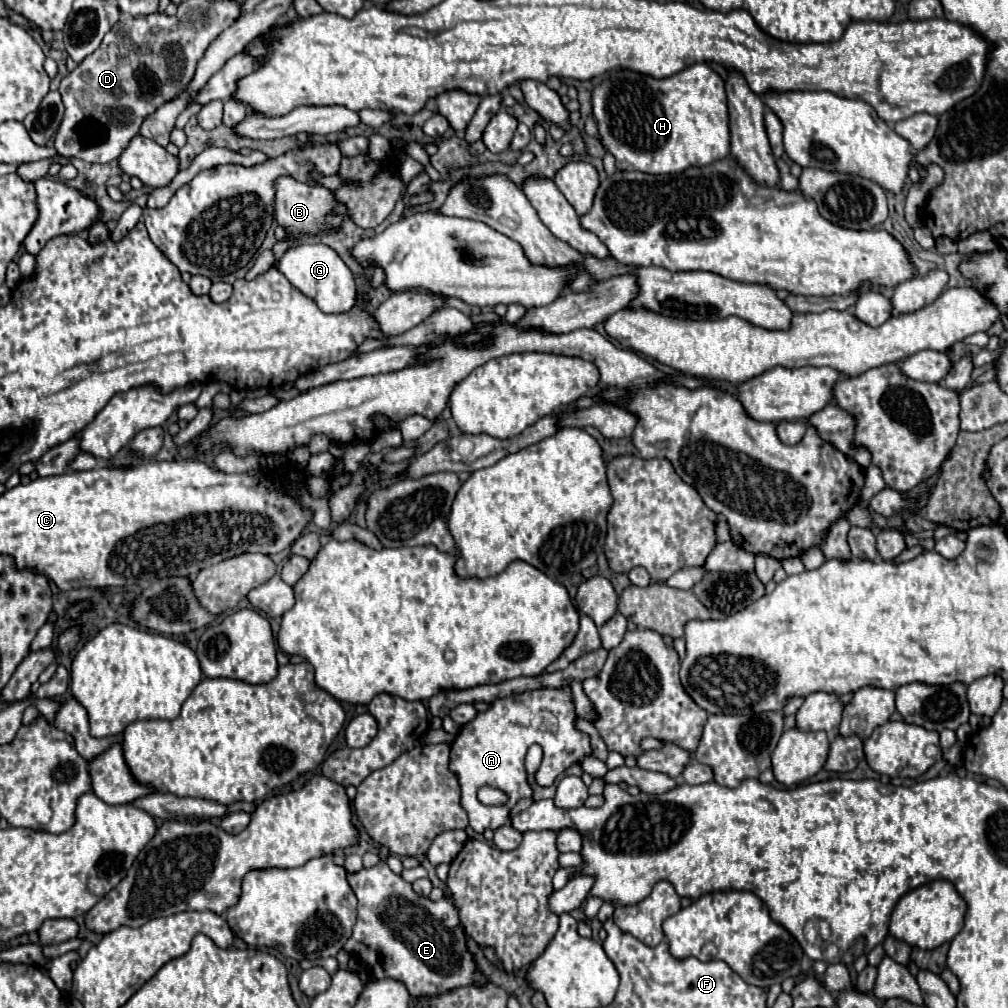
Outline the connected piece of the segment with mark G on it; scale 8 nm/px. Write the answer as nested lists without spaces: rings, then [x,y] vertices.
[[[306,243],[288,249],[284,257],[278,261],[278,269],[296,289],[300,289],[304,295],[310,295],[324,313],[344,313],[356,301],[356,281],[352,271],[338,257],[338,253],[324,243],[316,243],[316,245]]]

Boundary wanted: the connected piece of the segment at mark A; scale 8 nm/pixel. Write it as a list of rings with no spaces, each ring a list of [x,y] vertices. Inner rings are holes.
[[[570,687],[564,689],[540,689],[512,695],[490,703],[490,709],[478,713],[474,721],[462,727],[452,743],[450,769],[458,775],[462,787],[462,807],[468,813],[470,827],[476,833],[484,829],[498,829],[508,821],[508,811],[520,801],[532,797],[532,787],[528,783],[528,773],[524,767],[526,751],[532,743],[544,749],[542,765],[536,771],[536,783],[540,787],[554,785],[554,781],[574,763],[580,763],[590,755],[590,739],[586,733],[574,727],[574,703],[570,697]],[[482,785],[490,785],[508,795],[504,805],[484,805],[476,799],[476,791]]]

